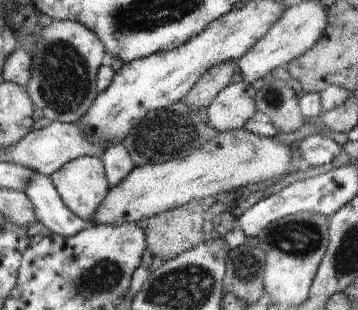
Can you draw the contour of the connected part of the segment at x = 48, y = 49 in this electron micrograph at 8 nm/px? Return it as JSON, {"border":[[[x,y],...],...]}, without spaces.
{"border":[[[48,19],[43,26],[37,42],[30,46],[33,66],[27,94],[46,120],[77,123],[98,95],[95,78],[106,50],[99,37],[80,22]]]}

